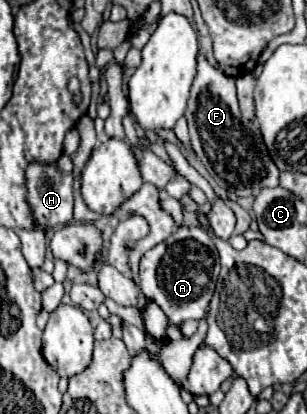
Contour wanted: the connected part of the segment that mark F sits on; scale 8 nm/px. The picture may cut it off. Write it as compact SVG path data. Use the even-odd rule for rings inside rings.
M204 55L198 57L198 75L192 83L188 109L186 109L190 143L196 151L202 165L214 177L220 189L230 195L258 195L264 187L278 185L278 167L268 155L268 149L262 141L260 129L252 121L242 121L234 79L224 75L220 69L214 69Z

